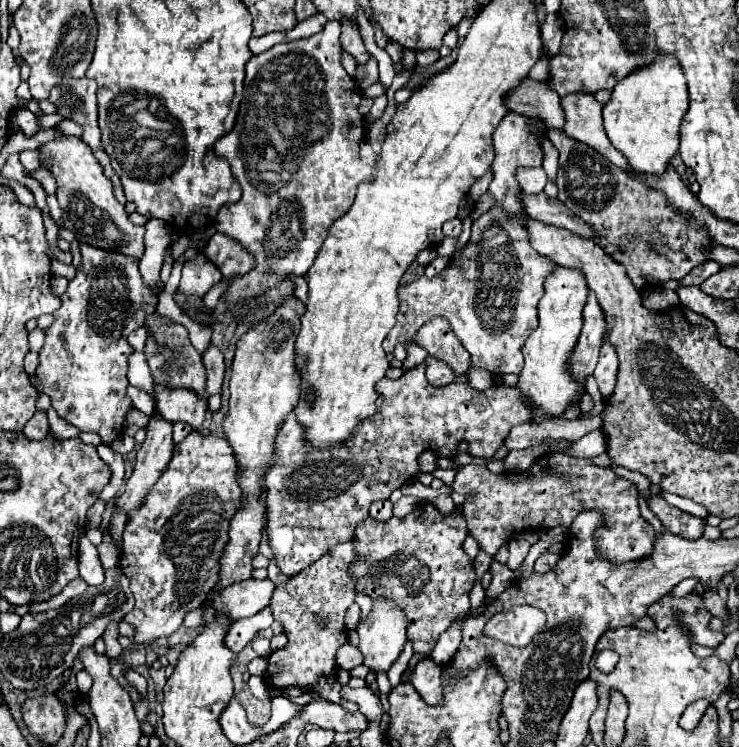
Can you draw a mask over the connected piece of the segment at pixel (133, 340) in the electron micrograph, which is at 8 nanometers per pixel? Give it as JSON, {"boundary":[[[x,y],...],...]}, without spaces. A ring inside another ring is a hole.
{"boundary":[[[139,328],[139,330],[135,330],[135,332],[129,336],[129,344],[131,344],[137,352],[143,352],[145,342],[147,342],[147,336],[151,336],[151,334],[147,332],[147,328]],[[139,330],[143,330],[143,332],[139,332]]]}

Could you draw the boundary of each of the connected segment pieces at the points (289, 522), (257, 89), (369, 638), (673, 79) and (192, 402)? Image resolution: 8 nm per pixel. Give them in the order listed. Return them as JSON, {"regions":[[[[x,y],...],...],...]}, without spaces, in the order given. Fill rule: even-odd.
{"regions":[[[[431,318],[427,320],[419,332],[413,336],[413,340],[425,348],[431,356],[447,362],[453,372],[457,374],[457,380],[453,384],[435,388],[429,384],[425,376],[425,364],[408,370],[396,380],[383,378],[377,382],[377,392],[385,398],[383,408],[375,412],[375,416],[369,416],[359,424],[359,428],[353,432],[351,440],[347,444],[335,444],[325,450],[317,450],[309,446],[303,440],[303,428],[299,426],[295,414],[287,416],[283,422],[277,440],[275,440],[275,450],[277,458],[273,468],[267,472],[265,486],[267,486],[267,510],[269,510],[269,520],[267,520],[267,536],[269,536],[269,546],[273,550],[273,556],[277,560],[279,570],[285,576],[295,576],[303,572],[303,568],[309,568],[319,556],[327,554],[335,544],[343,544],[351,540],[353,530],[357,522],[365,520],[369,516],[369,506],[377,500],[387,500],[393,490],[397,490],[401,484],[407,480],[413,480],[415,474],[419,472],[417,458],[423,450],[433,450],[439,456],[453,456],[455,448],[461,440],[469,442],[469,454],[475,458],[493,458],[493,454],[499,450],[503,438],[509,434],[509,430],[521,422],[531,420],[531,410],[525,400],[521,400],[521,392],[515,388],[505,388],[505,386],[493,386],[485,392],[473,390],[467,386],[467,380],[463,374],[471,366],[469,352],[463,348],[459,338],[455,336],[451,324],[447,318]]],[[[327,20],[325,28],[315,36],[277,44],[263,54],[251,56],[245,66],[245,92],[235,126],[213,146],[215,154],[229,162],[233,176],[241,184],[243,196],[239,202],[219,208],[215,228],[237,240],[243,248],[249,248],[255,266],[243,276],[227,278],[229,286],[221,296],[225,306],[257,300],[263,292],[285,282],[291,274],[307,276],[331,224],[351,208],[357,186],[371,180],[375,174],[377,160],[365,136],[365,116],[359,114],[361,90],[341,64],[343,48],[339,44],[339,32],[339,22]]],[[[375,600],[371,614],[357,628],[357,634],[361,638],[359,650],[363,652],[363,658],[365,658],[363,664],[369,670],[373,670],[375,674],[389,672],[389,668],[397,662],[399,654],[405,648],[405,642],[407,642],[405,628],[407,628],[407,620],[405,620],[403,612],[393,602],[389,602],[389,600]]],[[[655,56],[655,64],[637,68],[611,90],[609,102],[603,106],[605,132],[611,144],[625,154],[633,172],[661,174],[679,150],[679,124],[687,106],[687,84],[679,60],[675,56]]],[[[155,386],[155,392],[157,392],[157,410],[167,422],[171,424],[185,422],[193,430],[201,430],[207,414],[207,402],[203,398],[195,396],[195,392],[167,390],[163,386],[161,388]]]]}

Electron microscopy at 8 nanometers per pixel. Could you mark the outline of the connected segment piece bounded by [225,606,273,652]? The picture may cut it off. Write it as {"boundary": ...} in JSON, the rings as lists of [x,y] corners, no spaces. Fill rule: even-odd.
{"boundary":[[[263,608],[259,610],[255,616],[249,616],[249,618],[243,618],[243,620],[235,620],[227,632],[227,638],[225,638],[225,644],[235,650],[235,652],[241,652],[253,638],[259,630],[263,628],[269,628],[273,624],[273,616],[271,616],[271,608]]]}

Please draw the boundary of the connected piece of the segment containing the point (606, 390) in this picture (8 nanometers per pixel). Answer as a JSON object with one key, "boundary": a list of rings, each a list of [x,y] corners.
{"boundary":[[[609,329],[605,331],[603,336],[603,344],[600,348],[600,355],[593,372],[597,384],[599,384],[599,390],[603,394],[603,398],[611,396],[611,392],[615,390],[615,380],[617,380],[617,373],[619,367],[619,360],[615,348],[611,346],[609,342]]]}

